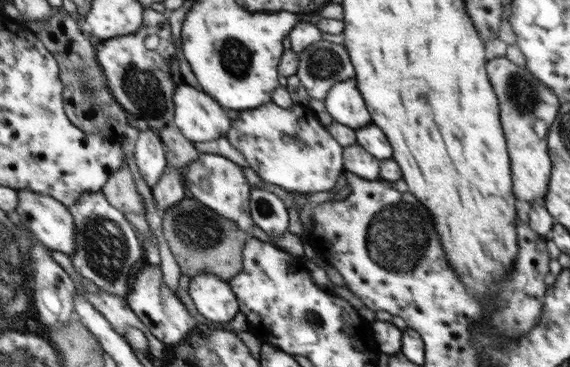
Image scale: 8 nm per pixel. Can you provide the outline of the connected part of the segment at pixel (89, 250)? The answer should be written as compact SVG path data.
M102 191L85 193L76 200L74 204L67 206L73 214L76 225L76 249L69 255L74 269L98 288L113 293L127 301L127 295L131 291L128 289L128 273L132 271L134 263L142 259L142 247L140 239L130 225L130 239L128 235L120 229L120 225L126 229L126 219L119 209L116 209L105 197Z

